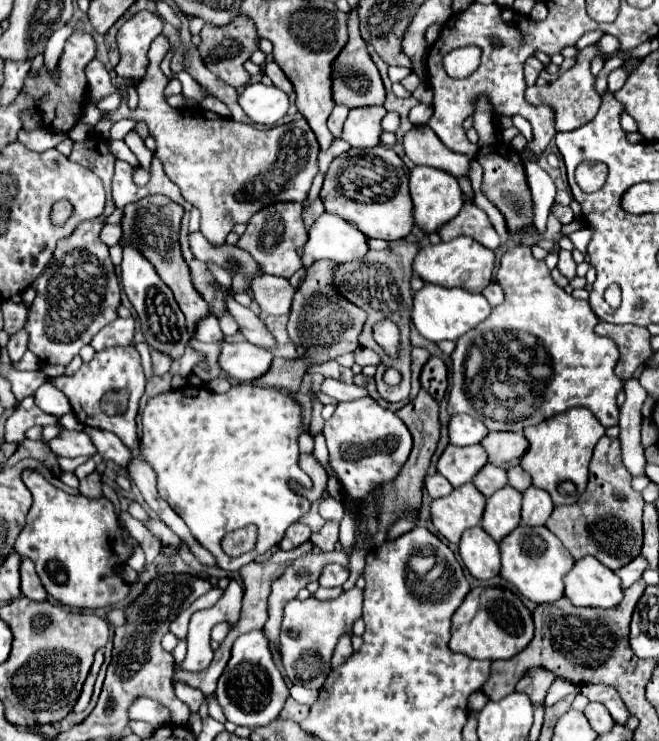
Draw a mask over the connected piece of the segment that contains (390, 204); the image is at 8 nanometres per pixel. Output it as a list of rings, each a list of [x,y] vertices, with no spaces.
[[[384,145],[372,149],[352,147],[344,155],[336,157],[324,177],[320,199],[328,213],[352,223],[366,237],[396,241],[406,237],[414,225],[408,193],[408,169],[402,159]]]

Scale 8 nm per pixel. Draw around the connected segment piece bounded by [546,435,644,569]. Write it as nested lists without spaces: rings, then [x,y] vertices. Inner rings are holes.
[[[602,437],[590,461],[590,479],[584,495],[574,505],[554,507],[546,527],[564,543],[574,559],[594,555],[610,569],[624,567],[642,549],[642,495],[630,487],[632,475],[620,459],[620,441]]]

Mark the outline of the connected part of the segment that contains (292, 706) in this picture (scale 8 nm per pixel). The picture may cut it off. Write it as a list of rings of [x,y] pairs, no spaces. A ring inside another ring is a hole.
[[[288,697],[284,709],[280,711],[280,717],[282,717],[282,719],[292,719],[292,721],[302,723],[302,721],[308,717],[308,711],[310,711],[308,705],[300,705],[298,701],[294,701],[292,697]]]

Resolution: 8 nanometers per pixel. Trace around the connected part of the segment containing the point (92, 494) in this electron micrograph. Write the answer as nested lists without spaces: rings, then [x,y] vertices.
[[[92,473],[86,479],[80,481],[80,495],[90,497],[90,499],[100,499],[102,497],[102,483],[100,483],[100,475]]]

